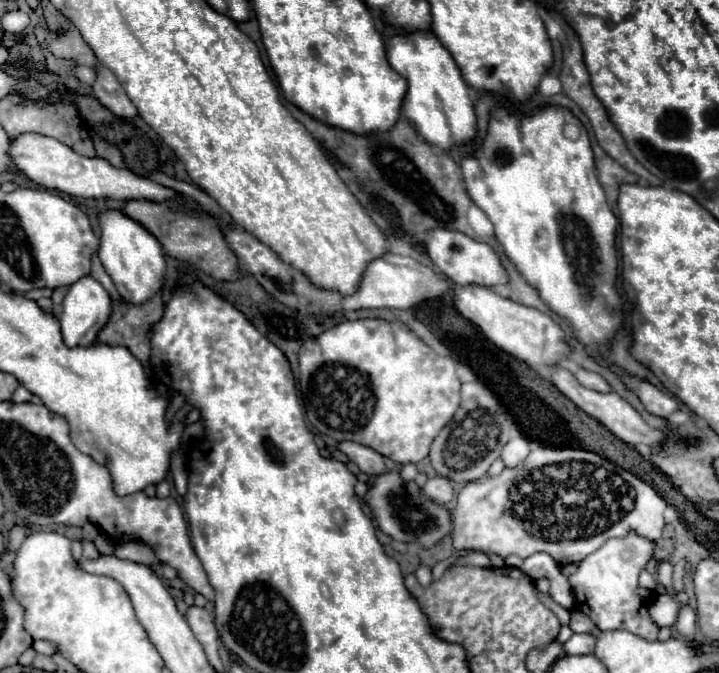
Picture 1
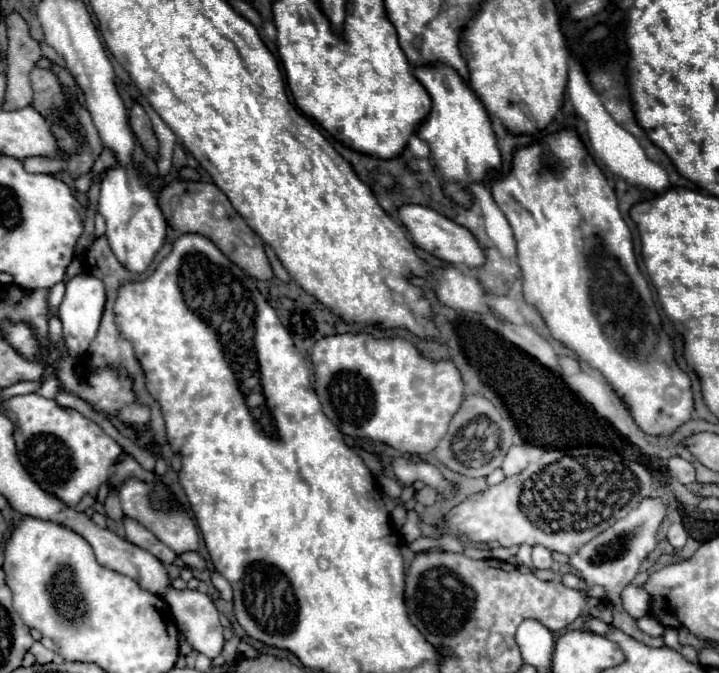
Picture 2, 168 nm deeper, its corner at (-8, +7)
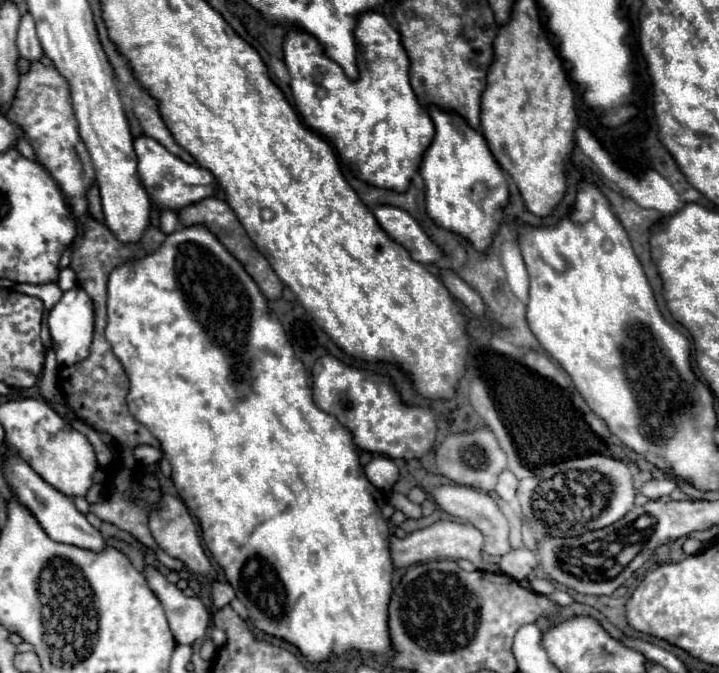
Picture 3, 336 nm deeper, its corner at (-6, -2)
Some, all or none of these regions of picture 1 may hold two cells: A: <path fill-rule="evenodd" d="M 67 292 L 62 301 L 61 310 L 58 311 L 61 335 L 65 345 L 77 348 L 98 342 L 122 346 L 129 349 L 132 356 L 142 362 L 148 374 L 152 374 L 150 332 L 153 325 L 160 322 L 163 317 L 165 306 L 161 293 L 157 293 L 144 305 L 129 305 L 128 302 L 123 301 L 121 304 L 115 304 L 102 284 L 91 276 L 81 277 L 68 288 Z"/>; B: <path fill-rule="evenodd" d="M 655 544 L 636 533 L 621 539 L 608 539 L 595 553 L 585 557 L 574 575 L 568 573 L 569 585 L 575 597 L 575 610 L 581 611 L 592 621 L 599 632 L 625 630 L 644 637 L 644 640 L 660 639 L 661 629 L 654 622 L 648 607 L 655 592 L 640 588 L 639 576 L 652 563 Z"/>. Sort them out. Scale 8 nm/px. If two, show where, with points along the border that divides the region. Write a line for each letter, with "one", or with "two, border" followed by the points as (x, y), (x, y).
A: two, border (114, 303), (108, 319), (97, 335), (97, 341)
B: one

